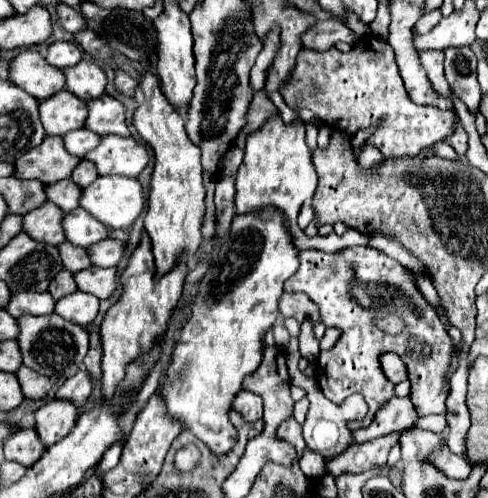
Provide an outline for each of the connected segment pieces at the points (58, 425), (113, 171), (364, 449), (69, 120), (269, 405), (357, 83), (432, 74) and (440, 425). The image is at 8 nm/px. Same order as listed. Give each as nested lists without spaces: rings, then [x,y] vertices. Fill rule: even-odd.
[[[61,399],[47,401],[35,411],[35,429],[45,447],[55,445],[75,427],[77,413],[79,409],[73,403]]]
[[[119,135],[103,137],[99,147],[89,151],[85,157],[95,163],[99,175],[139,177],[149,163],[149,151],[143,143],[133,137]]]
[[[395,431],[389,435],[383,435],[379,439],[373,439],[369,443],[361,443],[361,445],[353,445],[349,447],[343,455],[327,461],[327,471],[329,475],[337,477],[341,473],[363,473],[367,469],[375,469],[375,467],[383,467],[387,463],[387,455],[391,451],[391,447],[395,447],[399,443],[403,431]]]
[[[63,89],[41,101],[39,113],[47,135],[65,135],[67,131],[83,127],[83,119],[87,119],[87,105],[81,99],[75,99],[71,91]]]
[[[267,347],[259,369],[245,379],[243,389],[263,397],[265,427],[279,427],[283,419],[289,419],[293,415],[295,401],[289,391],[291,379],[287,373],[285,351],[279,347]]]
[[[367,35],[361,37],[349,53],[341,53],[339,49],[327,49],[327,51],[315,51],[315,49],[301,49],[297,57],[297,67],[287,83],[287,87],[281,91],[283,99],[291,109],[309,109],[313,111],[323,123],[333,125],[349,135],[355,135],[357,129],[367,129],[375,121],[381,121],[381,127],[367,139],[385,157],[417,156],[424,148],[442,141],[453,133],[456,114],[453,111],[439,111],[437,107],[421,107],[413,103],[405,91],[405,85],[401,81],[395,55],[389,43]]]
[[[423,51],[423,53],[419,53],[419,59],[421,59],[421,65],[425,67],[427,77],[431,79],[433,87],[441,95],[449,97],[449,85],[443,75],[443,51]]]
[[[431,415],[431,417],[421,417],[419,421],[415,421],[411,427],[417,427],[417,429],[429,429],[429,431],[435,431],[435,433],[441,433],[445,427],[447,427],[447,415]]]

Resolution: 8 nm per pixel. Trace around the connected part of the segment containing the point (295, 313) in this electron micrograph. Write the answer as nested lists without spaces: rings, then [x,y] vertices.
[[[283,293],[279,299],[279,311],[283,317],[295,317],[299,323],[309,317],[315,323],[319,321],[317,305],[305,293]]]

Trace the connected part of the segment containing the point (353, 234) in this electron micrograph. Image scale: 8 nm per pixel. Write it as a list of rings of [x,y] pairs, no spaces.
[[[275,117],[275,119],[269,119],[261,131],[255,131],[247,137],[245,157],[237,171],[237,195],[235,195],[237,213],[263,211],[267,207],[279,209],[285,215],[285,221],[289,227],[287,233],[291,235],[291,239],[295,239],[297,249],[321,249],[327,253],[335,253],[351,245],[367,245],[369,239],[363,239],[363,235],[355,229],[347,229],[341,237],[337,233],[307,237],[297,227],[297,215],[301,211],[301,205],[305,199],[313,197],[315,187],[317,187],[317,173],[315,173],[315,167],[311,165],[311,151],[305,143],[303,121],[285,125],[281,117]]]

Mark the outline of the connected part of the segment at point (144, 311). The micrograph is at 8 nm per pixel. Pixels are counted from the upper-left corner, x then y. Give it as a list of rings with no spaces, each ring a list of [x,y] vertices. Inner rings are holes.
[[[143,235],[139,247],[133,251],[129,265],[125,273],[121,275],[123,293],[119,301],[107,311],[103,323],[101,323],[101,347],[103,347],[103,359],[101,359],[101,371],[103,371],[103,387],[101,395],[105,399],[115,397],[115,387],[123,381],[123,375],[127,373],[127,367],[143,355],[143,351],[151,351],[155,347],[155,335],[163,331],[163,323],[171,319],[171,311],[177,307],[177,301],[181,297],[183,279],[187,275],[185,267],[187,257],[183,255],[183,261],[177,263],[173,271],[163,275],[159,281],[155,281],[155,265],[153,265],[153,253],[151,253],[151,241],[147,235]]]

